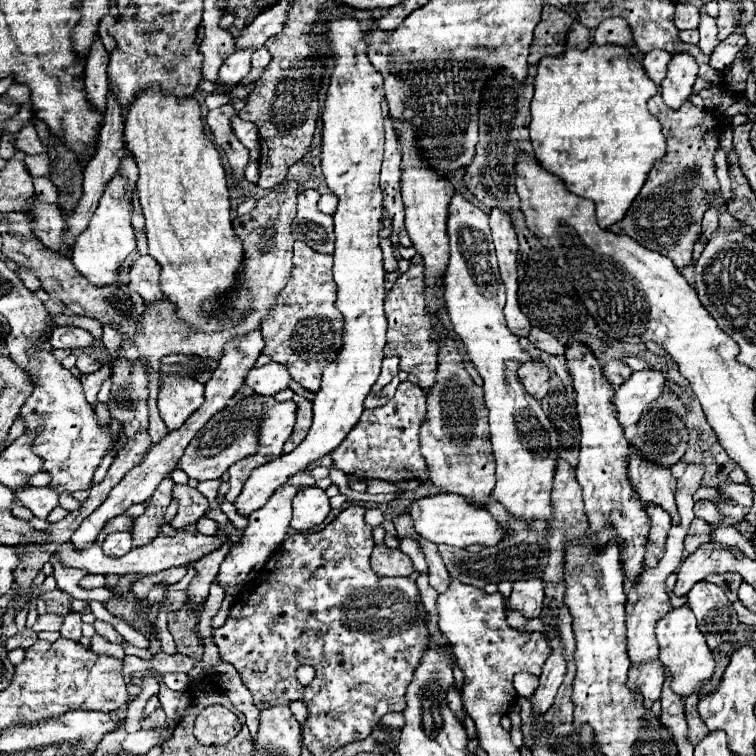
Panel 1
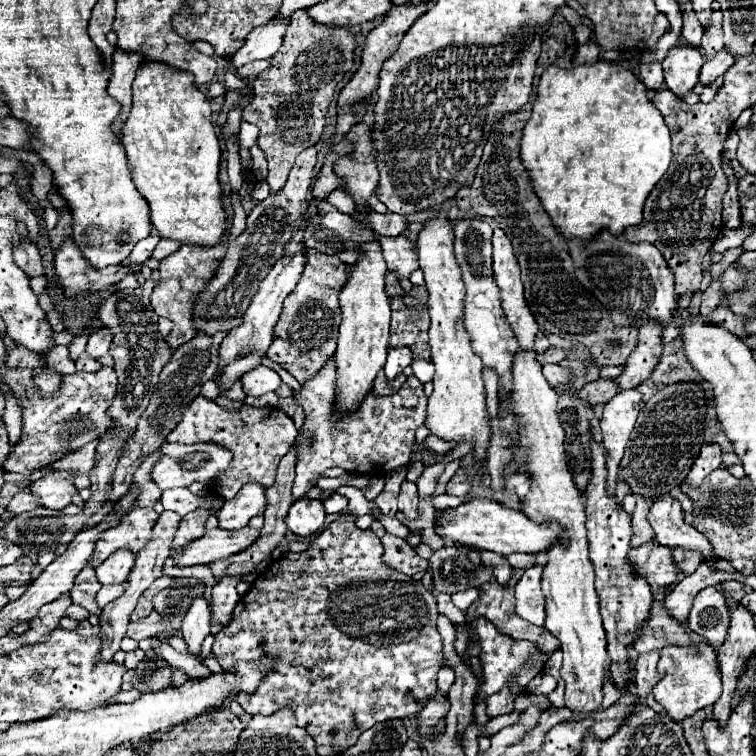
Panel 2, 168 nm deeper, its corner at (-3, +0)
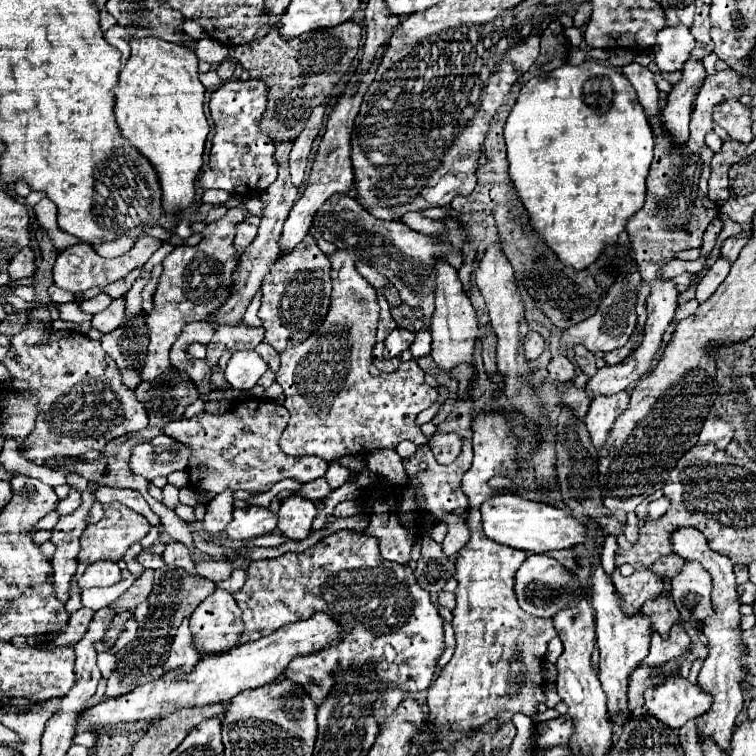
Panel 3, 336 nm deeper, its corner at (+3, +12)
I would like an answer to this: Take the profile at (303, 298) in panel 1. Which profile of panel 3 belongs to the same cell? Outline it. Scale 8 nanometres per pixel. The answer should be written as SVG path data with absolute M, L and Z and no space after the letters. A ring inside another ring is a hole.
M307 234L289 254L281 256L263 280L263 304L259 318L265 328L265 342L277 352L299 344L323 322L331 300L331 264L311 234Z

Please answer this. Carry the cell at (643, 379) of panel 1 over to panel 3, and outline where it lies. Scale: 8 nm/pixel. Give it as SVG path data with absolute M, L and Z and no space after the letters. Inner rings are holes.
M617 392L613 396L597 396L591 402L589 412L585 416L585 428L591 434L591 442L597 450L603 448L609 436L609 428L613 426L613 420L627 408L627 404L629 404L627 392Z

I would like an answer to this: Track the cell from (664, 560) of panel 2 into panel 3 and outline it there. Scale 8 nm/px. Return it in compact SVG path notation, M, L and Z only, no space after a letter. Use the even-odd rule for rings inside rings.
M651 568L637 570L629 578L621 576L619 570L615 570L613 572L613 586L617 590L617 596L621 598L621 610L627 616L639 614L641 606L647 600L653 600L663 592L663 582L657 580L657 576L653 576Z

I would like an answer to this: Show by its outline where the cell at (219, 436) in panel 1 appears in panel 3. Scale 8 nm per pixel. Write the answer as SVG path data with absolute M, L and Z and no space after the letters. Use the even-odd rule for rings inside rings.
M161 434L149 442L137 444L131 450L129 468L133 474L151 480L157 476L167 476L175 470L183 470L187 462L189 462L189 448Z

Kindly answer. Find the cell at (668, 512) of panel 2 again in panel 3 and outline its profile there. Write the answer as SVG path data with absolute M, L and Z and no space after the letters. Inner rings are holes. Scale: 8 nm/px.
M681 528L673 532L673 548L683 560L697 560L705 566L705 570L713 578L713 590L711 590L711 602L713 602L713 616L703 620L703 634L709 640L709 658L703 662L703 668L699 672L699 688L707 694L711 694L713 704L705 716L697 718L697 732L699 740L703 742L705 738L715 740L715 744L723 750L729 752L731 744L731 734L735 728L735 718L743 708L743 692L741 692L741 656L745 654L745 646L741 646L741 634L739 630L739 600L737 600L737 584L735 584L735 574L733 574L733 564L727 556L721 556L713 550L709 550L707 540L701 532L695 528Z

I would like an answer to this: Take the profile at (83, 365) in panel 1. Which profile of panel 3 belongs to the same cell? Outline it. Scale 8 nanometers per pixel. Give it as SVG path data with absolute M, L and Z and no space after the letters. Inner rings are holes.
M117 298L117 300L113 300L109 304L107 310L95 314L93 320L91 320L91 324L99 332L107 334L107 332L111 332L111 330L115 330L119 326L119 322L123 320L123 316L125 316L125 300L123 298Z

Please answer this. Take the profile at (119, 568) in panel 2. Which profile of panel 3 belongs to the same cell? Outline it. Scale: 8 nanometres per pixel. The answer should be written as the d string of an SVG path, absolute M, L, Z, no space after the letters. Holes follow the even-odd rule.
M97 562L97 564L91 564L77 582L81 590L93 588L93 586L113 586L121 582L121 570L115 562Z

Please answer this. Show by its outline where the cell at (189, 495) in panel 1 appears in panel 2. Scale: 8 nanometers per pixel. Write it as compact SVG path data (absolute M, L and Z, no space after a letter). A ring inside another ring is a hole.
M197 508L197 510L185 514L183 520L179 522L177 532L175 532L173 546L183 548L183 544L189 544L191 540L197 540L199 536L203 536L207 518L209 518L209 510L205 510L205 508Z

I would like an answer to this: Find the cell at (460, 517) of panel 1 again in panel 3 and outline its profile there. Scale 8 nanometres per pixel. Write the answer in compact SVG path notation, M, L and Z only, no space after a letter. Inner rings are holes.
M501 494L501 496L487 500L481 506L481 514L483 514L485 536L517 550L545 554L549 550L573 548L573 546L585 544L587 540L585 524L581 524L573 514L551 504L525 500L519 494Z

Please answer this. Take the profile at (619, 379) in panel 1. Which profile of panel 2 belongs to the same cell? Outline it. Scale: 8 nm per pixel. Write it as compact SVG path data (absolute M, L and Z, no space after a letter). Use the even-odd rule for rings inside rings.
M597 378L595 382L585 384L579 390L579 398L587 400L591 406L597 406L597 404L609 402L619 392L621 392L621 386L613 378Z

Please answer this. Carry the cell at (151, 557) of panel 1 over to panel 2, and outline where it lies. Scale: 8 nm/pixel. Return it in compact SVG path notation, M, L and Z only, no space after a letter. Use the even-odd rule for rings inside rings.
M213 528L205 536L189 542L185 548L171 548L171 558L177 566L193 566L193 564L211 564L215 560L223 560L231 554L237 554L253 544L259 536L255 528L239 528L239 530L223 530Z

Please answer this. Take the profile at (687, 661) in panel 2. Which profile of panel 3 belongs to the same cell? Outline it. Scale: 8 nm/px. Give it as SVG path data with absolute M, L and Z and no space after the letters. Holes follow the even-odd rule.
M683 676L667 678L665 684L645 692L645 706L651 716L671 730L679 730L687 720L699 718L711 708L709 694Z

